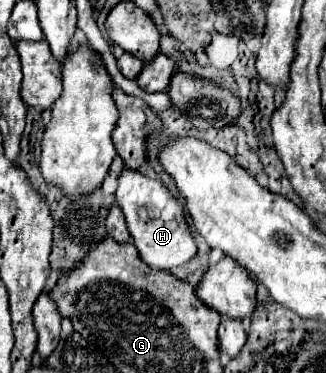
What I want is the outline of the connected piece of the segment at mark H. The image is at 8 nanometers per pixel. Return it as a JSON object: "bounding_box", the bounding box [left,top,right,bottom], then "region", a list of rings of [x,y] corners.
{"bounding_box":[116,169,198,269],"region":[[[124,169],[118,179],[116,203],[126,215],[126,225],[130,229],[130,235],[146,265],[154,269],[172,269],[188,263],[196,255],[198,247],[190,233],[190,225],[180,197],[172,195],[158,179],[142,171]]]}

